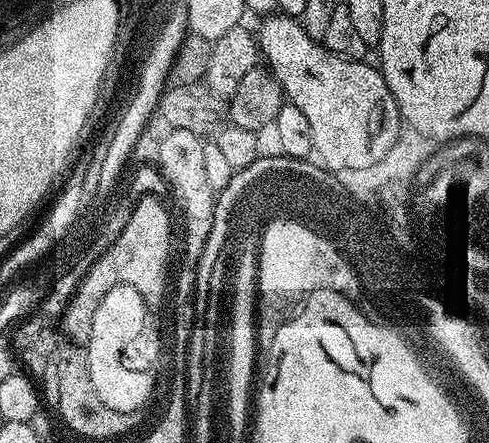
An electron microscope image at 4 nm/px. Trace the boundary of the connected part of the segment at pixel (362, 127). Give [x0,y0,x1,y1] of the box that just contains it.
[256,16,400,172]

